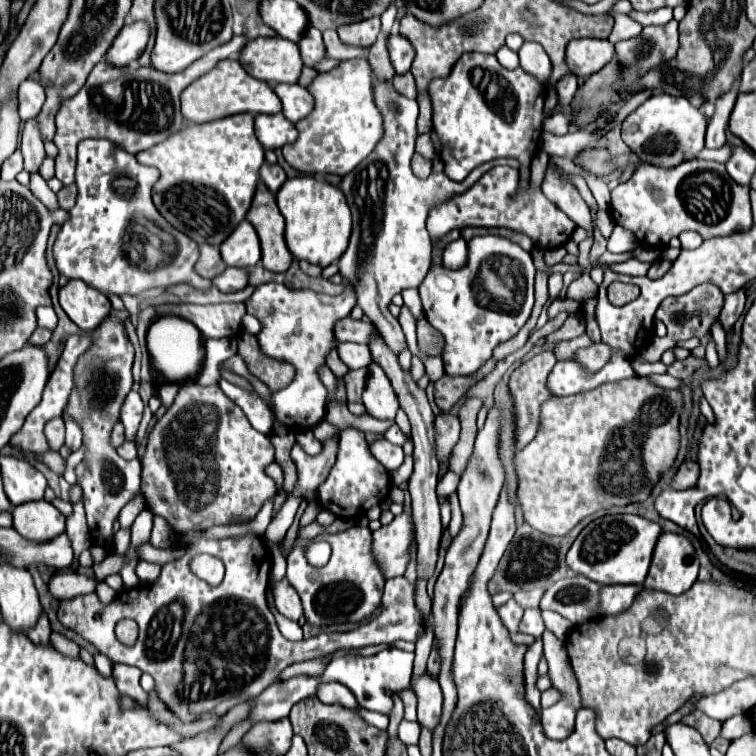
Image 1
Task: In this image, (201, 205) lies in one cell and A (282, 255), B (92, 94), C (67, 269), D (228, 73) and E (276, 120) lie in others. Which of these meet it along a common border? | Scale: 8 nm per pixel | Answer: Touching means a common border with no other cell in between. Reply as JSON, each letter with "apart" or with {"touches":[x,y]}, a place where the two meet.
{"A":{"touches":[252,198]},"B":{"touches":[163,140]},"C":{"touches":[156,207]},"D":{"touches":[221,117]},"E":{"touches":[257,136]}}

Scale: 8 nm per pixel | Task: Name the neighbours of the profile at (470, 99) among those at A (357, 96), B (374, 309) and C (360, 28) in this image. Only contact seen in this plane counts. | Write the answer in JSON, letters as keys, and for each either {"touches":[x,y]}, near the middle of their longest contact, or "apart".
{"A":"apart","B":{"touches":[479,166]},"C":"apart"}

